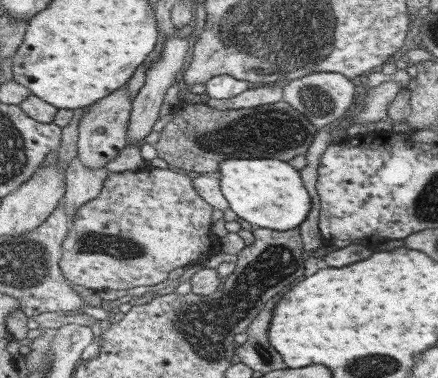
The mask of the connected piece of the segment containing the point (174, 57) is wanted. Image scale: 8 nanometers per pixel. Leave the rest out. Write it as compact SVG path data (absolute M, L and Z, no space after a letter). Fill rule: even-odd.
M173 33L163 41L163 49L159 53L159 59L145 71L144 84L132 99L132 111L130 112L129 131L127 137L125 137L125 147L142 143L144 137L151 131L151 126L158 120L157 113L159 113L161 101L165 97L165 91L171 87L175 77L183 72L181 65L183 65L183 59L185 59L187 51L189 51L187 38L181 38Z

